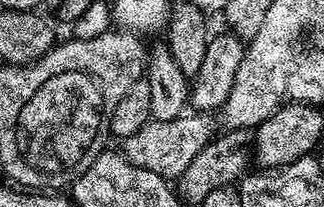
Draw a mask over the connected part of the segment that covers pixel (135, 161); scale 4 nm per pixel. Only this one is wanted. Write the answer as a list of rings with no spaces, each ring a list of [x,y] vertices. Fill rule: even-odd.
[[[183,113],[174,119],[149,120],[142,129],[122,141],[122,153],[132,165],[149,169],[167,179],[177,179],[204,145],[213,139],[216,128],[209,114]]]

